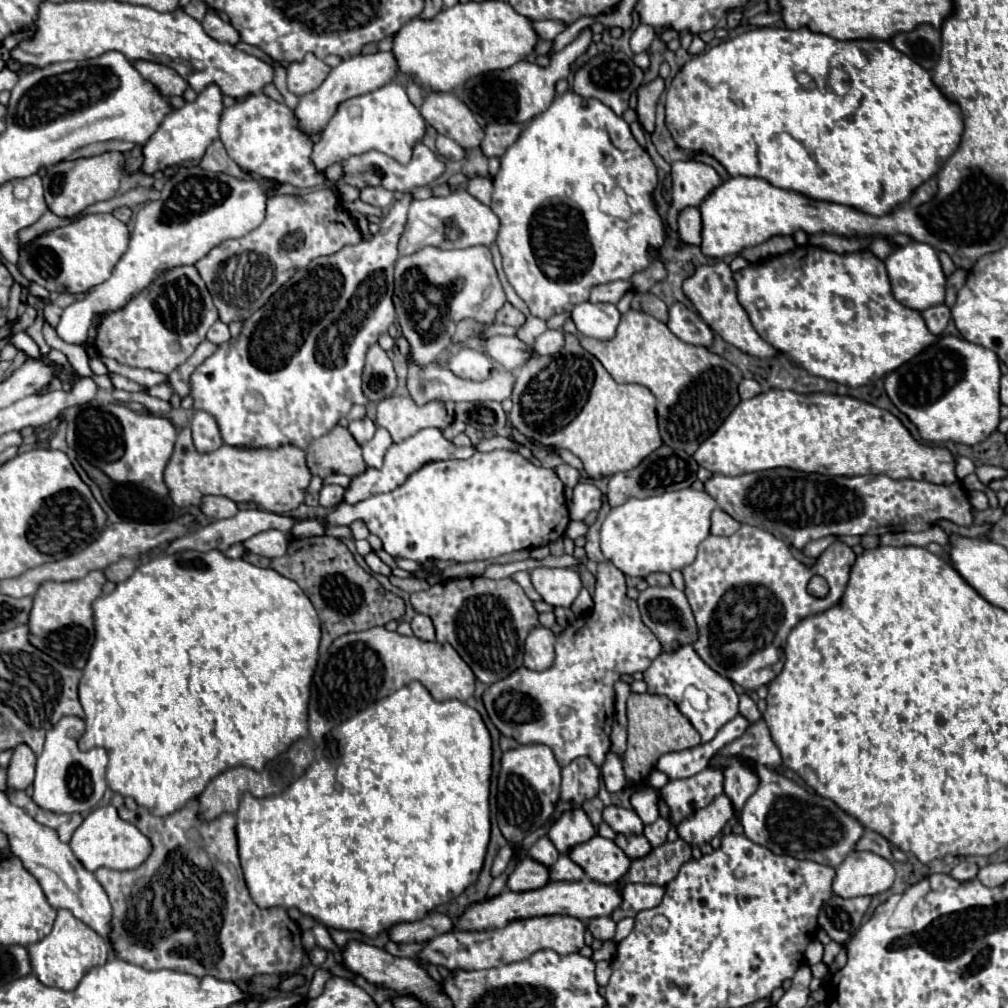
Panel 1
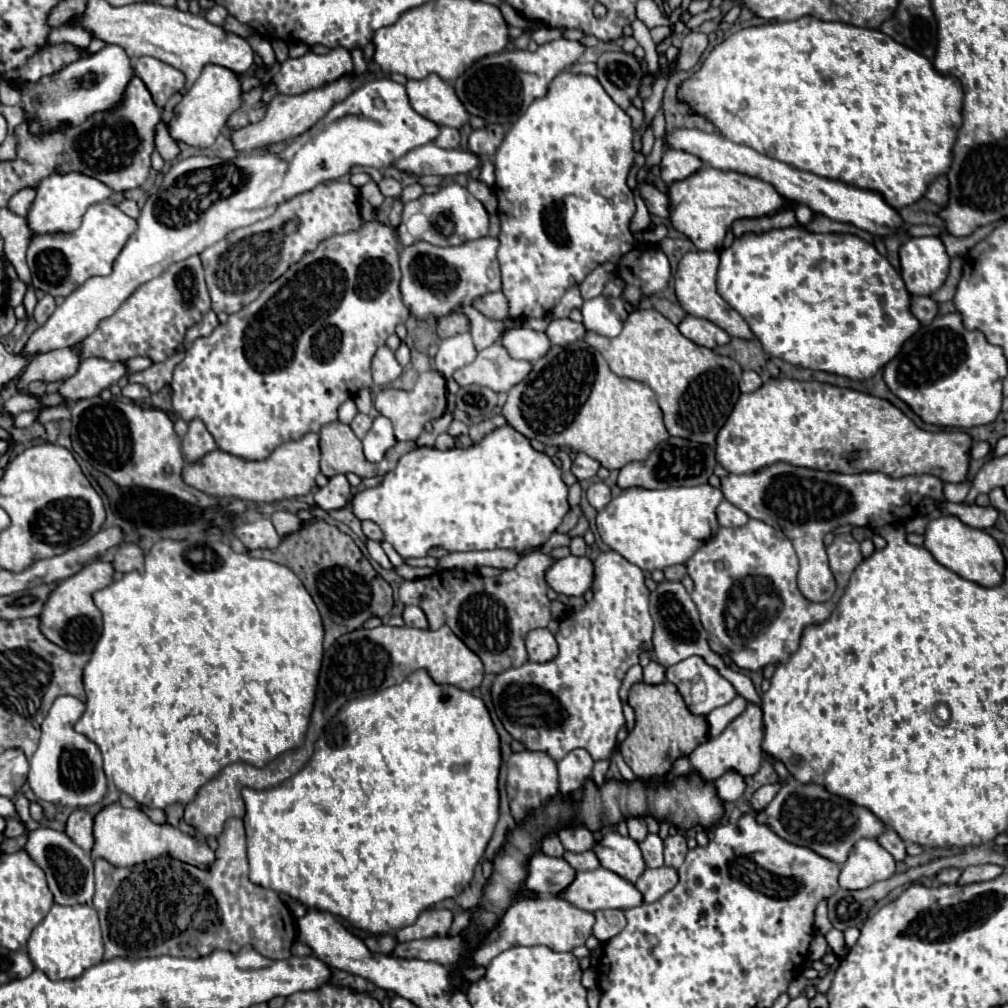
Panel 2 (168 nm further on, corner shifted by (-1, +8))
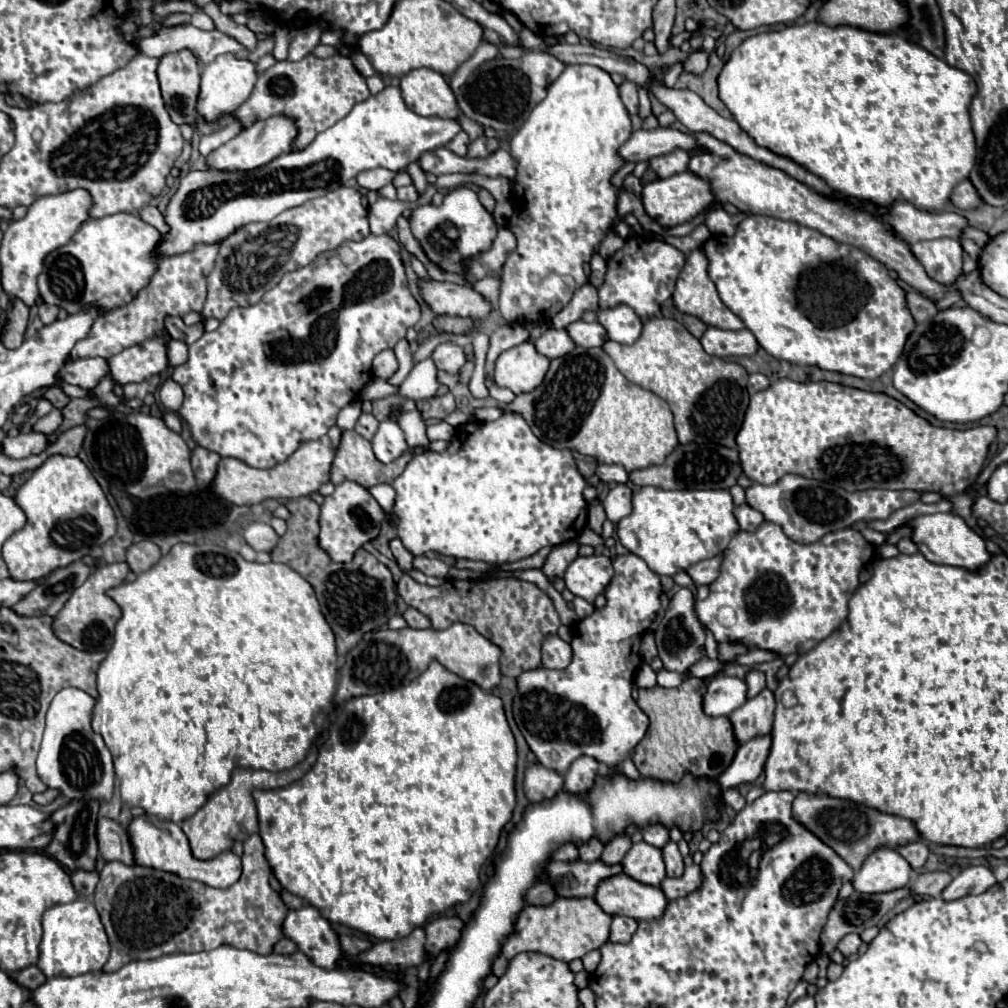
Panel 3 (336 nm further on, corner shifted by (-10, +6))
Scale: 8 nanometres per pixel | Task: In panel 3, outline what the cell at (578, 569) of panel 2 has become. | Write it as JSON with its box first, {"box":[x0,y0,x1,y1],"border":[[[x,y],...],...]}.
{"box":[563,555,613,603],"border":[[[591,555],[591,557],[577,557],[567,567],[563,581],[573,595],[593,603],[595,597],[605,591],[611,577],[613,577],[611,559],[603,555]]]}

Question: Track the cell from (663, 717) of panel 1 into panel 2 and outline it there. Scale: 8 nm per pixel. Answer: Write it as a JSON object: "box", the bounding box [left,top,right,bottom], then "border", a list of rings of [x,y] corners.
{"box":[620,683,708,779],"border":[[[636,683],[630,689],[628,703],[636,711],[636,727],[620,745],[620,753],[626,765],[634,771],[638,779],[664,777],[672,771],[674,761],[682,755],[690,755],[700,743],[708,741],[708,721],[702,715],[688,711],[678,687],[674,683],[646,685]]]}

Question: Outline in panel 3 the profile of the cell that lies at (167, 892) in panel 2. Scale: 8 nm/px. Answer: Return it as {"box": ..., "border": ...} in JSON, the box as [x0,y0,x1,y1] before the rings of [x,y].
{"box":[95,833,287,971],"border":[[[255,833],[243,843],[243,873],[237,883],[225,889],[215,889],[193,879],[181,879],[175,873],[157,871],[141,865],[125,865],[121,861],[109,861],[101,869],[99,887],[95,889],[95,907],[101,915],[105,931],[111,943],[111,957],[103,971],[117,971],[123,963],[139,959],[157,959],[171,953],[197,953],[211,951],[219,945],[233,945],[237,949],[249,949],[261,955],[269,955],[275,943],[283,937],[283,921],[287,917],[287,905],[277,891],[269,885],[269,863],[263,855],[263,841]]]}

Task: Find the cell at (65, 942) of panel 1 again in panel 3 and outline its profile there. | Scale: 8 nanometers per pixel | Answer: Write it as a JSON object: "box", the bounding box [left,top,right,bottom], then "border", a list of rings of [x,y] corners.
{"box":[37,899,109,977],"border":[[[77,899],[67,905],[49,907],[43,915],[43,939],[39,943],[37,967],[51,977],[77,977],[91,971],[101,971],[109,959],[109,941],[99,919],[99,913],[91,901]]]}

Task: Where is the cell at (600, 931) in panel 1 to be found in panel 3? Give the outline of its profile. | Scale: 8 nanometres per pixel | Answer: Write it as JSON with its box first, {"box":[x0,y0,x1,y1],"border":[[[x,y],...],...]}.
{"box":[609,915,637,943],"border":[[[615,915],[613,923],[611,923],[611,933],[609,933],[609,941],[613,943],[629,943],[633,933],[637,929],[637,921],[631,917],[623,917],[623,915]]]}

